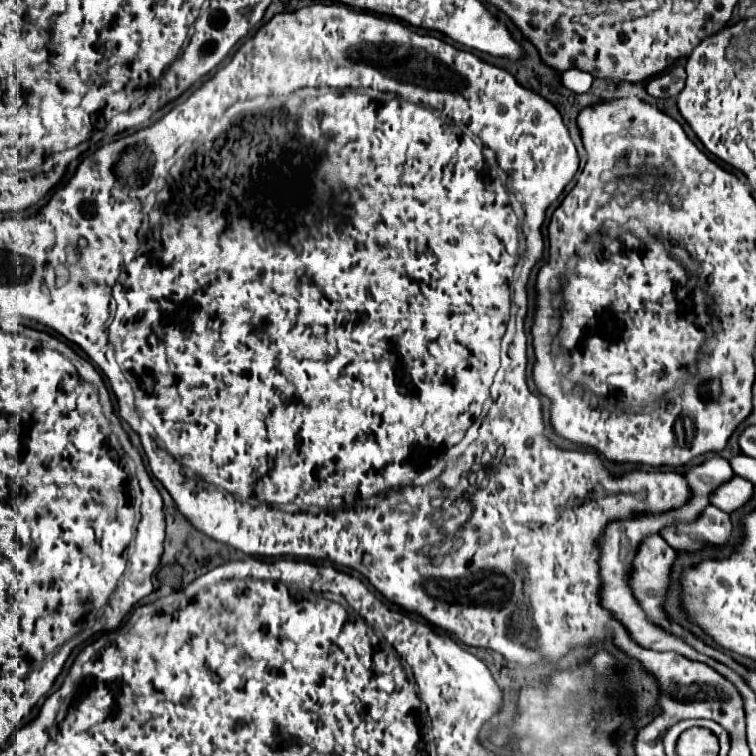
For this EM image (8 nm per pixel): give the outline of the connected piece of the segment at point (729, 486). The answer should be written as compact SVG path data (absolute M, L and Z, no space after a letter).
M734 476L712 494L712 504L730 514L742 508L752 496L754 496L754 484L740 476Z

